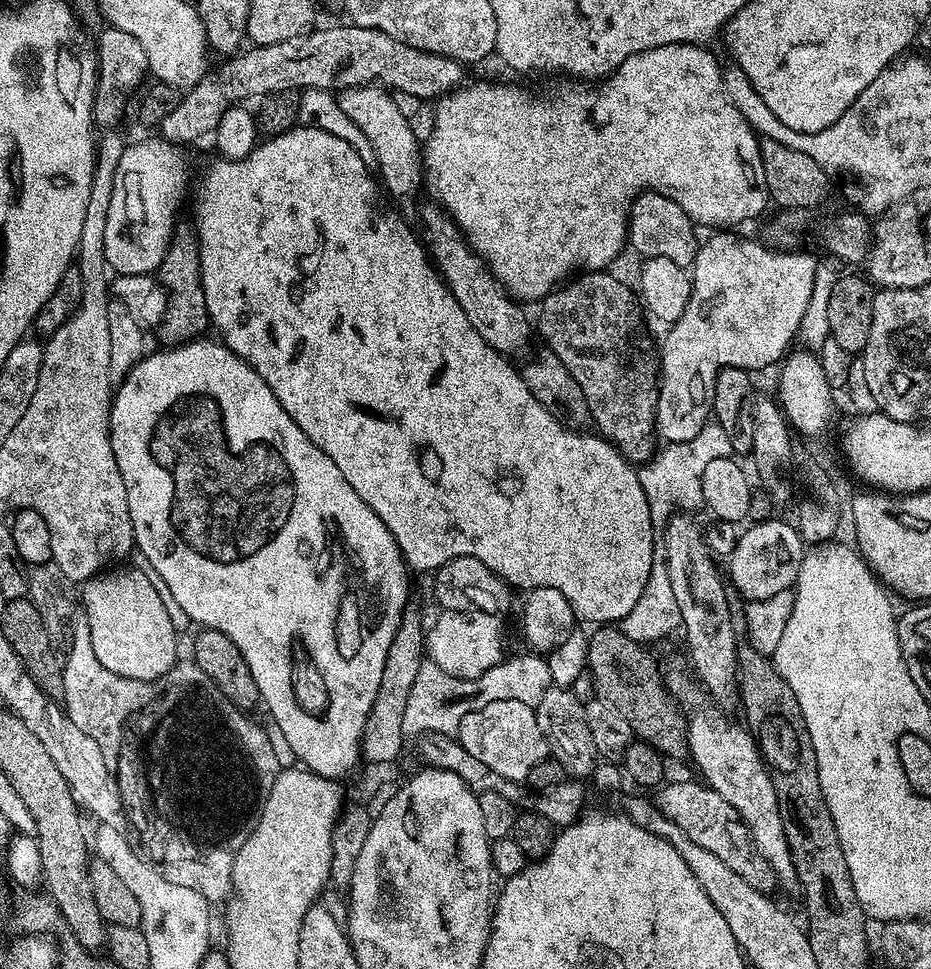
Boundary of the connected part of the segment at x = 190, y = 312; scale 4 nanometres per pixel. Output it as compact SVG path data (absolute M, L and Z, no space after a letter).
M177 223L172 230L172 240L168 243L166 254L158 269L158 279L166 290L166 314L158 329L160 344L175 346L186 344L189 340L199 340L209 331L210 317L206 306L204 279L200 277L200 239L196 237L191 223Z

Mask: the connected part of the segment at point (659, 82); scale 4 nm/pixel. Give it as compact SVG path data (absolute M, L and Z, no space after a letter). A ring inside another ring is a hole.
M671 44L639 52L626 58L622 66L618 66L611 76L599 81L596 87L584 82L568 82L572 84L552 88L549 92L531 92L516 84L491 84L488 80L480 80L477 84L465 83L455 92L449 92L435 101L436 117L432 120L432 133L428 141L422 144L423 187L432 191L431 199L452 217L467 240L468 247L482 257L509 296L520 302L539 302L565 279L563 276L571 268L580 267L584 272L611 269L611 264L628 244L628 214L641 192L657 192L678 202L678 206L682 206L682 210L686 210L688 217L697 225L736 226L732 224L752 220L763 214L764 207L769 207L766 170L760 165L759 143L754 139L752 128L744 123L744 115L732 105L722 76L720 80L719 62L712 60L711 54L704 51L708 50L699 44Z

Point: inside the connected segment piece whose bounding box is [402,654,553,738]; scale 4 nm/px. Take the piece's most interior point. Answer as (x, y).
(438, 702)

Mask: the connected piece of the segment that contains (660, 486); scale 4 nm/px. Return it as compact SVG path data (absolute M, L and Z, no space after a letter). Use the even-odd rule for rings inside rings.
M709 422L701 433L690 441L669 443L655 453L651 463L644 462L636 468L638 482L642 482L642 490L646 494L646 502L650 502L652 528L657 534L663 534L666 530L669 516L677 511L676 504L698 504L698 506L704 504L702 476L706 466L714 459L732 455L732 443L730 438L726 438L724 427L718 422Z

